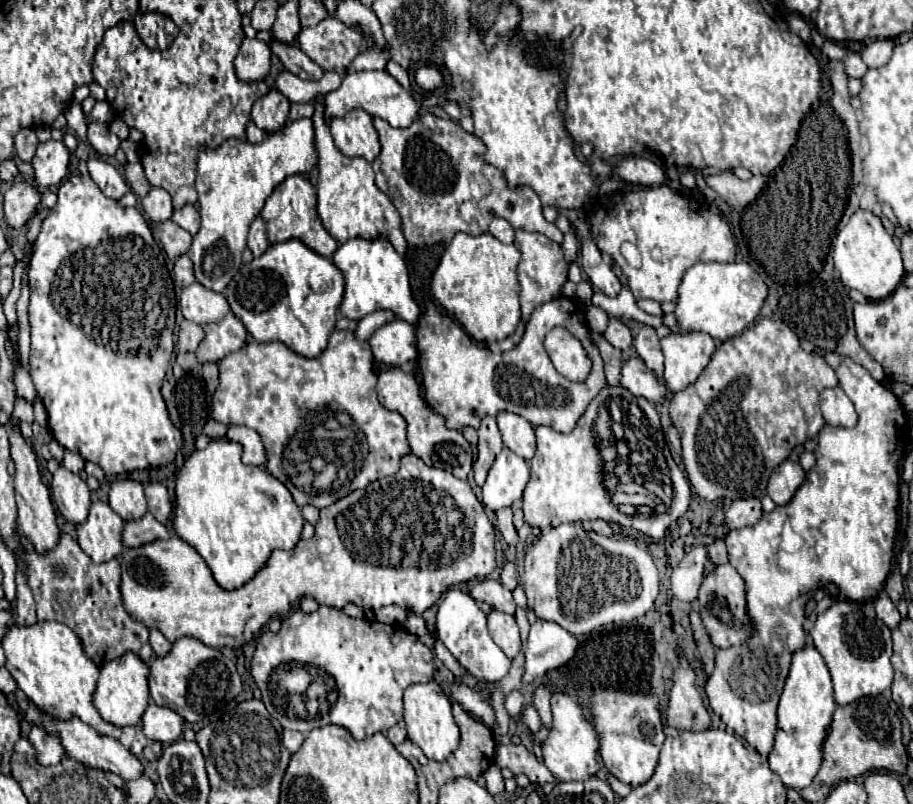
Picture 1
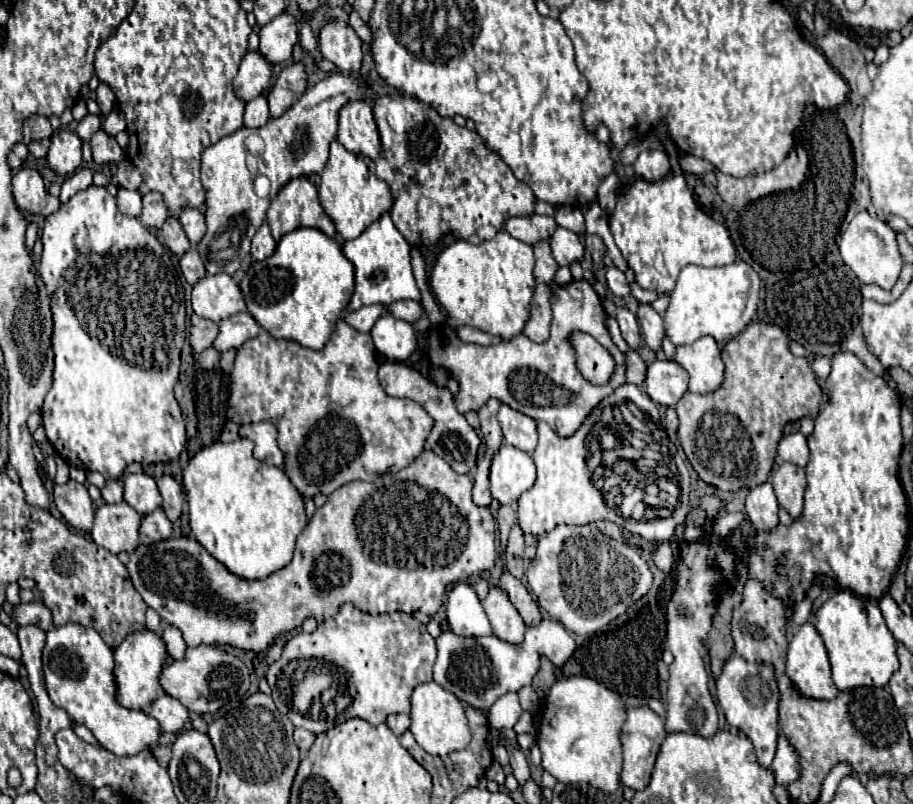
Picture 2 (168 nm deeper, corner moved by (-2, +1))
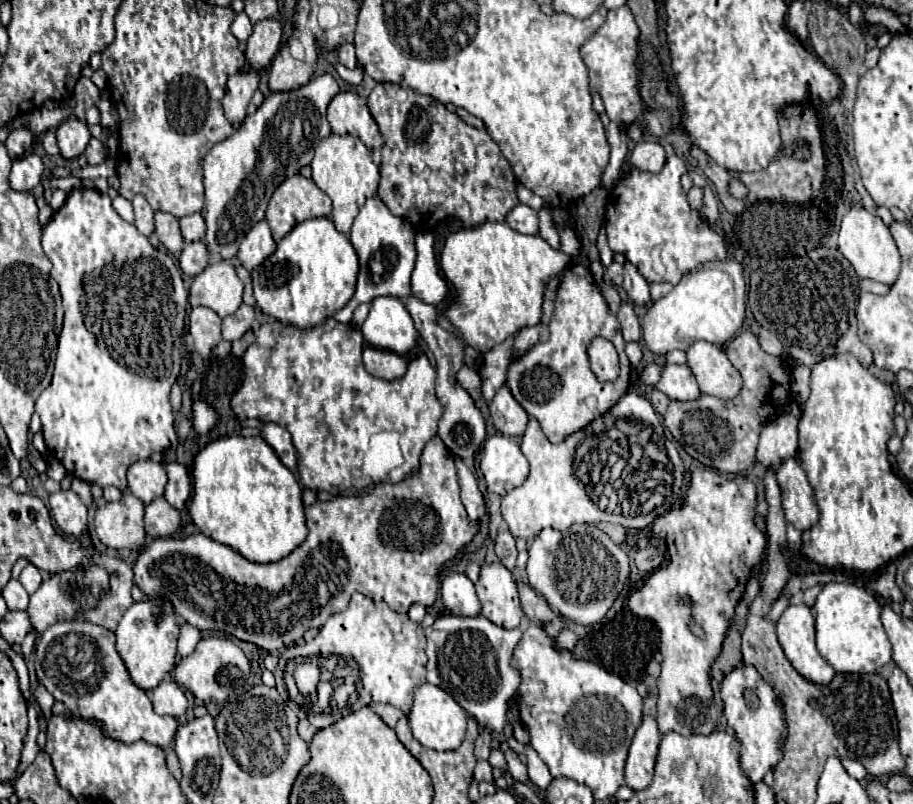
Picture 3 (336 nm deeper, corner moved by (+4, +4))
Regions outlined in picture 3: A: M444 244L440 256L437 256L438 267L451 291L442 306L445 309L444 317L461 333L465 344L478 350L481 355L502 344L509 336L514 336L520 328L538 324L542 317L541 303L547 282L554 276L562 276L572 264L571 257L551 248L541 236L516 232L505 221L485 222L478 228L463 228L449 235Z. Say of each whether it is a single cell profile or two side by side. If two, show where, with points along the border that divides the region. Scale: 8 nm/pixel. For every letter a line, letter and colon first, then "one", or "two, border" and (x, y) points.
A: one

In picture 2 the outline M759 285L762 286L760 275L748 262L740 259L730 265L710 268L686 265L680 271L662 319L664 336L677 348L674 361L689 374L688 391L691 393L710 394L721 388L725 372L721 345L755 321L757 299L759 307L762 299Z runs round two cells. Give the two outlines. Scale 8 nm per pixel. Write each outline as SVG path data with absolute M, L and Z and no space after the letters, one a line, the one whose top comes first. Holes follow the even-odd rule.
M736 259L734 263L731 263L730 265L723 265L718 267L702 267L699 265L686 265L684 269L682 269L679 273L678 279L676 281L676 287L674 287L674 291L670 293L670 301L667 306L667 310L664 311L664 314L662 316L663 319L663 326L664 326L664 336L668 337L671 340L671 343L675 345L675 347L681 347L683 345L691 345L692 343L695 343L695 341L698 341L700 338L709 336L712 339L715 339L715 342L718 345L724 345L728 341L731 341L731 339L734 339L735 336L739 335L741 331L744 331L746 327L749 326L749 324L752 323L752 321L755 321L756 317L753 317L755 315L755 307L757 307L757 299L759 299L759 307L760 307L760 301L762 299L762 289L759 293L759 285L762 286L760 275L756 273L753 267L751 267L748 262Z
M705 336L691 345L676 348L674 361L679 363L690 377L688 391L710 394L721 388L725 365L722 361L721 345L718 345L715 339Z

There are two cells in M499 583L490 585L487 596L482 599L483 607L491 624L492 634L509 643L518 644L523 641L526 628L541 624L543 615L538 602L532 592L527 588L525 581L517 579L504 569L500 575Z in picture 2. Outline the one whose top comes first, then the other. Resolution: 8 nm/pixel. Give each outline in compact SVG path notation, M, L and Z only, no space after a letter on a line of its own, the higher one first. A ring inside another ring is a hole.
M504 569L500 580L498 581L499 587L510 595L510 600L517 608L519 614L525 622L526 628L536 627L541 624L543 615L538 602L535 600L532 592L527 588L525 581L517 579L511 575L509 571Z
M499 584L490 585L482 604L490 621L492 634L509 643L518 644L523 641L525 622L511 602L510 595Z

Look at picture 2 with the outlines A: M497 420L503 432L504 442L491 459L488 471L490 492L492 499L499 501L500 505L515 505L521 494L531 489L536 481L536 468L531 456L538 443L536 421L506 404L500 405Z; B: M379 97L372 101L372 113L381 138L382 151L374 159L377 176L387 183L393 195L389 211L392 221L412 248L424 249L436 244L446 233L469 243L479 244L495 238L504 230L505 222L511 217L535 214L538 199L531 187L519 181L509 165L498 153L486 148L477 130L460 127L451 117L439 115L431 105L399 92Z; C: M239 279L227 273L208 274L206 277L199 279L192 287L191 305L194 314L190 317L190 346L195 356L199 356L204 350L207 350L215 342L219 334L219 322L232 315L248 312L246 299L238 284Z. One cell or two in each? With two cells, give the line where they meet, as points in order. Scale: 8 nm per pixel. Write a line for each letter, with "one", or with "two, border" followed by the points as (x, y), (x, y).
A: two, border (504, 442), (517, 447), (530, 454)
B: one
C: two, border (194, 314), (206, 318), (218, 323)

